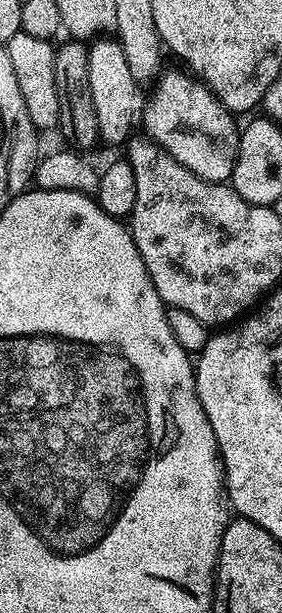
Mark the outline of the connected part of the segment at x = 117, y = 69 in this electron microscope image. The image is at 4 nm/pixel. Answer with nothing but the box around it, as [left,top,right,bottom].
[89,38,143,145]

